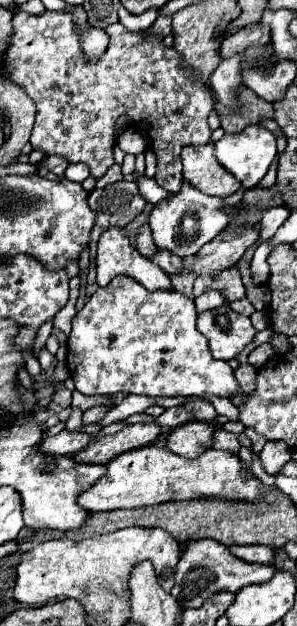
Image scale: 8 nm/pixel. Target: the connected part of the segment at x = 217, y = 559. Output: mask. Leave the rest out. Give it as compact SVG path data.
M205 538L197 542L187 542L185 550L181 554L179 564L175 566L175 586L173 586L173 596L177 602L185 608L199 608L207 598L211 598L217 592L239 592L241 588L249 584L261 584L271 580L275 572L275 566L271 564L247 564L233 556L229 548L217 540Z

